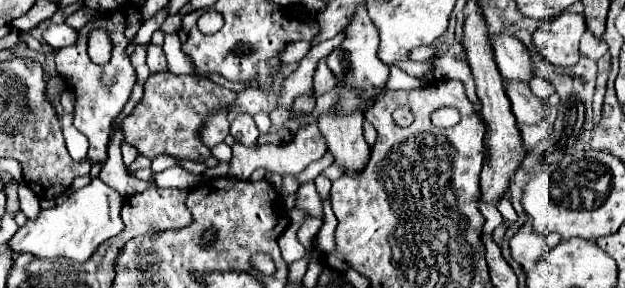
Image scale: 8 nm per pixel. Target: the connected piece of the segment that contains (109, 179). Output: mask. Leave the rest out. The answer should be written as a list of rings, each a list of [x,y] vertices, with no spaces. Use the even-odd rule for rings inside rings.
[[[122,126],[116,128],[112,140],[110,140],[110,148],[108,148],[108,162],[102,166],[100,178],[114,190],[118,190],[124,198],[134,196],[136,192],[144,192],[148,188],[156,188],[152,182],[144,182],[144,180],[134,180],[128,172],[126,166],[122,162],[122,144],[124,144],[124,134],[122,134]]]

